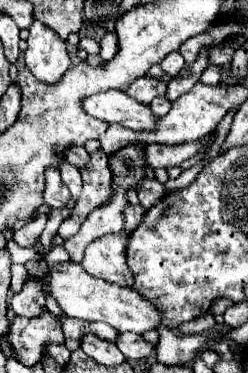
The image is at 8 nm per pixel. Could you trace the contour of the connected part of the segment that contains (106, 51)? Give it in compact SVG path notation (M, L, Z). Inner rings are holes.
M106 32L100 40L100 58L102 60L110 60L118 50L118 42L116 42L116 34L114 32Z

